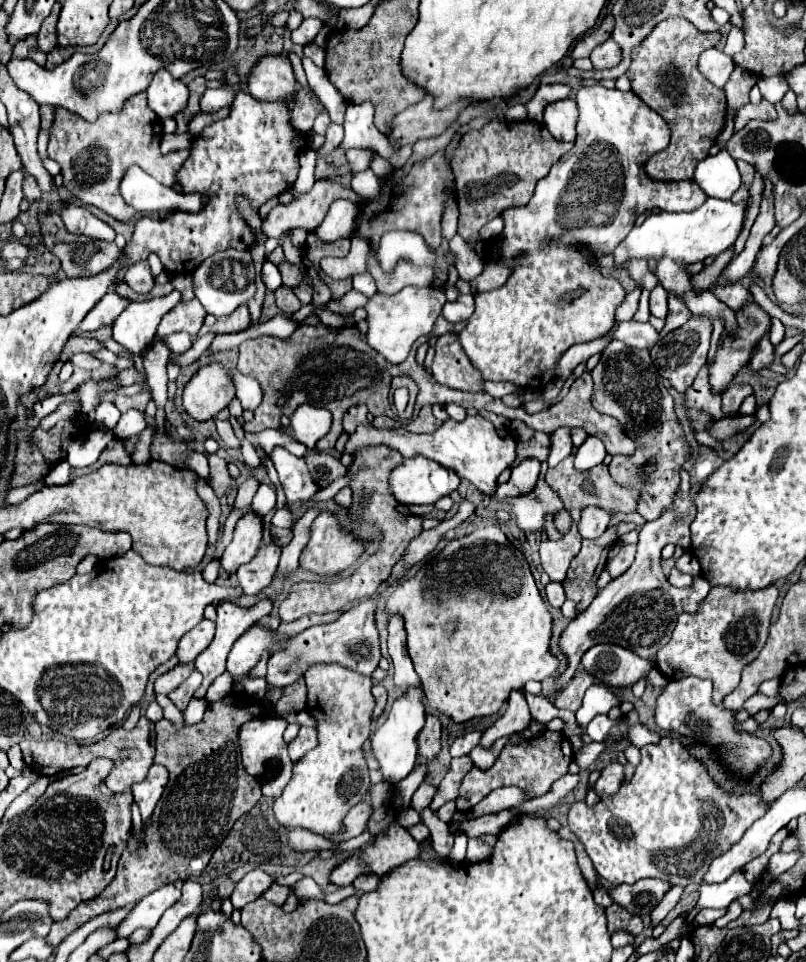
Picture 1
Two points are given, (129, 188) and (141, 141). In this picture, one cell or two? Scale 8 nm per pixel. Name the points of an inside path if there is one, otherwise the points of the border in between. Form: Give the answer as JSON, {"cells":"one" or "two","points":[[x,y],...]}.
{"cells":"two","points":[[131,208],[124,202],[119,191],[121,179],[124,177],[126,170],[130,166],[138,165],[143,167],[145,172],[148,172],[153,177]]}

